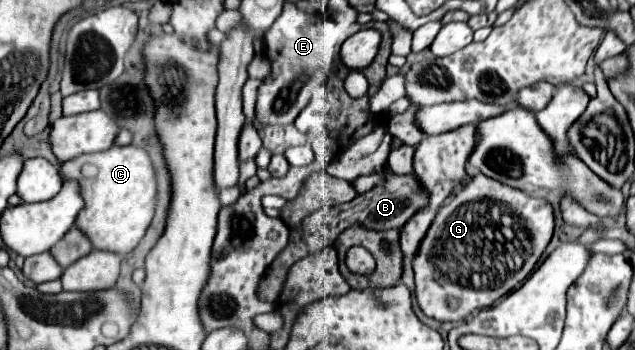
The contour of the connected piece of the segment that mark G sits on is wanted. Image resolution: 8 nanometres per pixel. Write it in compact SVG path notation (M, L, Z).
M482 173L470 177L462 191L438 209L430 231L418 247L418 255L412 259L416 277L416 299L426 317L436 321L458 323L466 319L474 309L494 305L500 297L516 289L534 269L546 245L552 239L554 213L546 199L536 199L520 189L512 189Z

